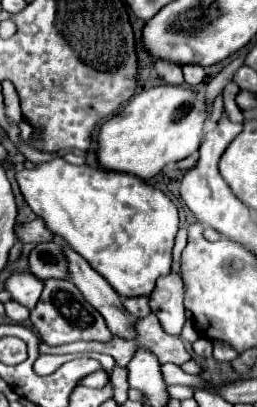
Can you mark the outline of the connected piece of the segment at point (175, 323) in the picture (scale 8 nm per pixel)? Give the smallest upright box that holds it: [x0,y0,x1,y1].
[149,273,185,337]

